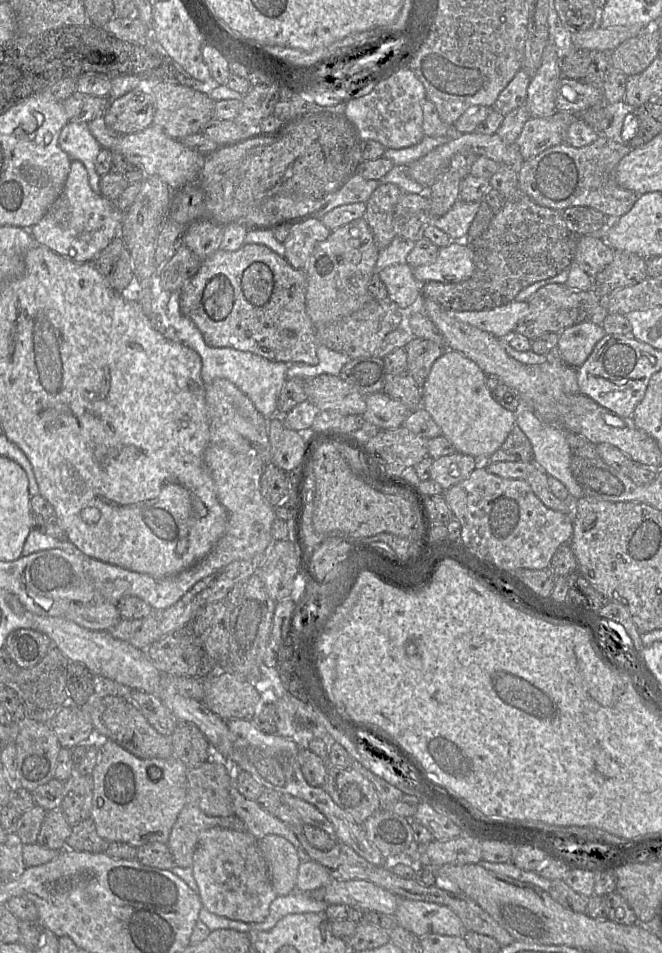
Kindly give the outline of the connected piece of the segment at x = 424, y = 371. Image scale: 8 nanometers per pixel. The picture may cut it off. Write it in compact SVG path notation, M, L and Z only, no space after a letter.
M413 337L404 347L407 353L407 374L422 388L426 382L435 360L446 349L445 346L418 337Z

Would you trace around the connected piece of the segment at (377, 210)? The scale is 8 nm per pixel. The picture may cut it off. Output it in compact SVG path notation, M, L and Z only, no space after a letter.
M380 183L366 202L364 219L370 226L379 250L387 247L398 235L396 205L404 192L392 183Z

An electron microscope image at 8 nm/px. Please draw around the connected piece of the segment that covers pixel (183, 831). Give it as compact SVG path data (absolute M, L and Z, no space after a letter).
M187 802L180 811L166 843L174 865L180 868L192 868L198 835L203 830L213 827L237 832L247 831L244 822L235 815L208 816L197 806Z

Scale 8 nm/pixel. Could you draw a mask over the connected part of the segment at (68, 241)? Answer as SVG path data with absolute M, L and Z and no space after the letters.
M72 160L64 187L43 218L28 229L39 245L43 245L56 254L76 263L93 263L98 254L117 236L124 219L124 213L114 202L101 194L96 194L90 187L85 166L78 160Z

